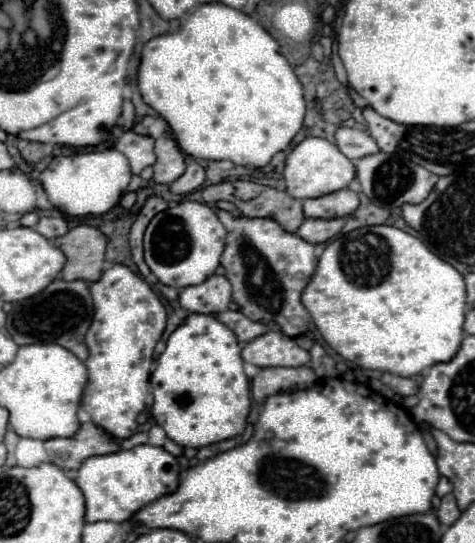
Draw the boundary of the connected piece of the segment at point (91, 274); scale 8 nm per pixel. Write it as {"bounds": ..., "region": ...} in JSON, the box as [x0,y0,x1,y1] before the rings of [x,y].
{"bounds":[53,224,107,280],"region":[[[83,224],[69,230],[63,238],[57,238],[53,244],[67,256],[67,264],[61,272],[63,280],[99,280],[107,246],[103,232]]]}

